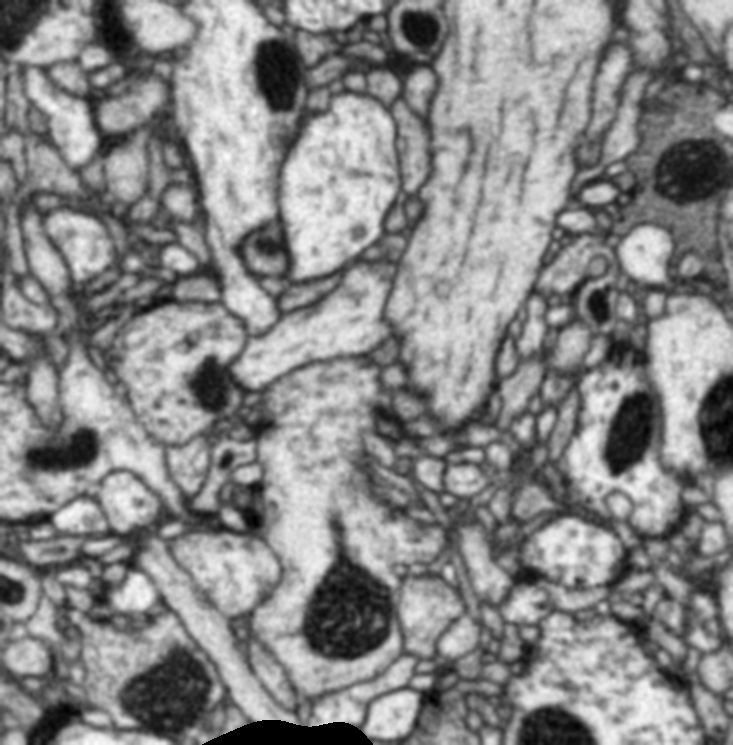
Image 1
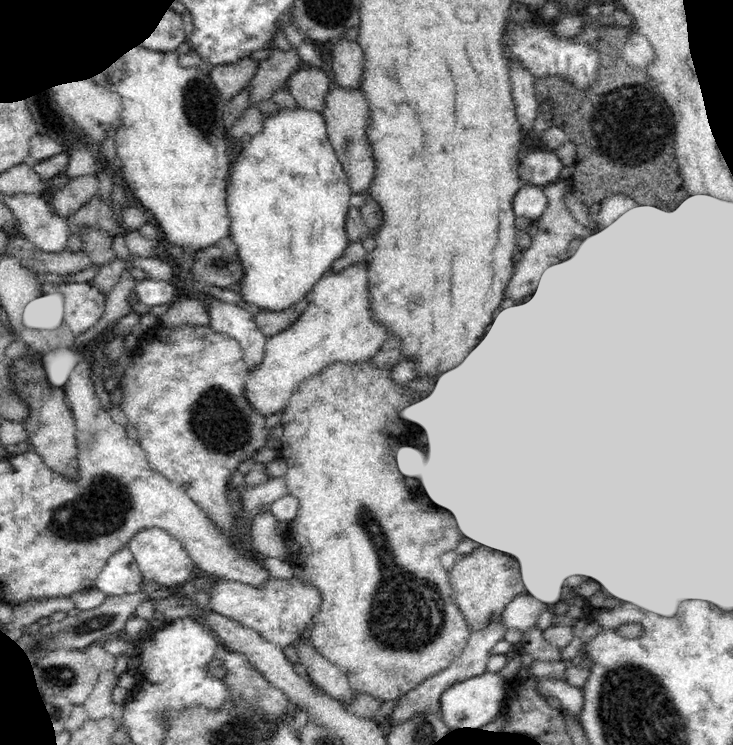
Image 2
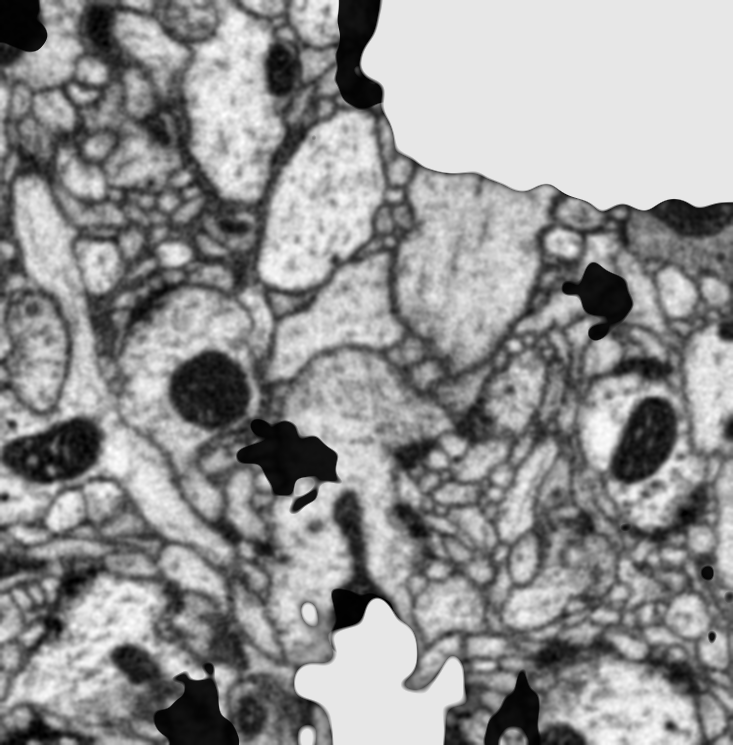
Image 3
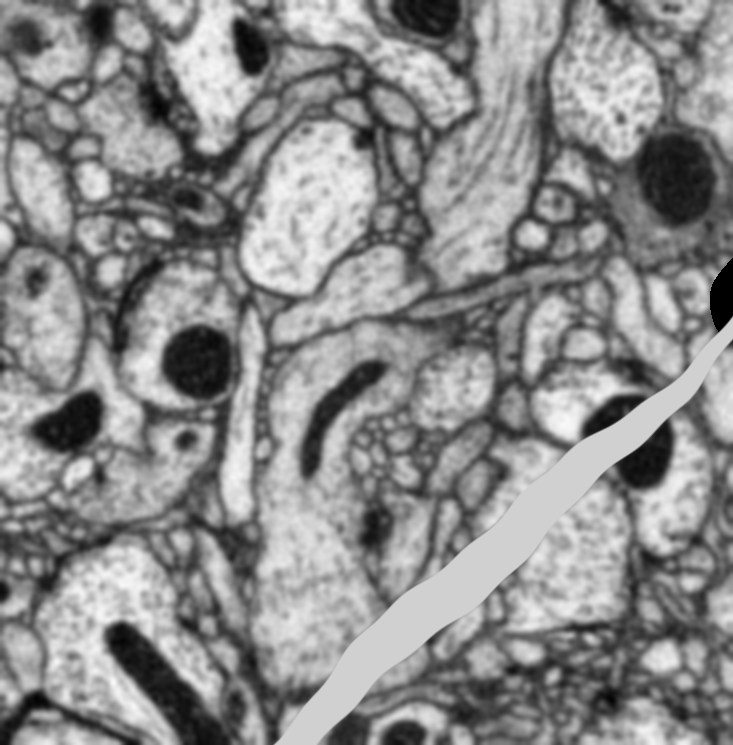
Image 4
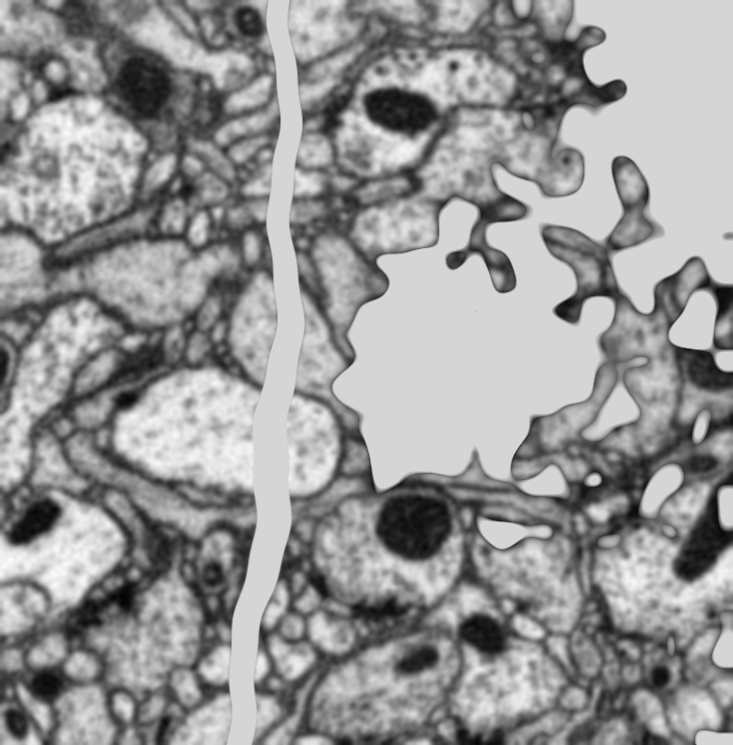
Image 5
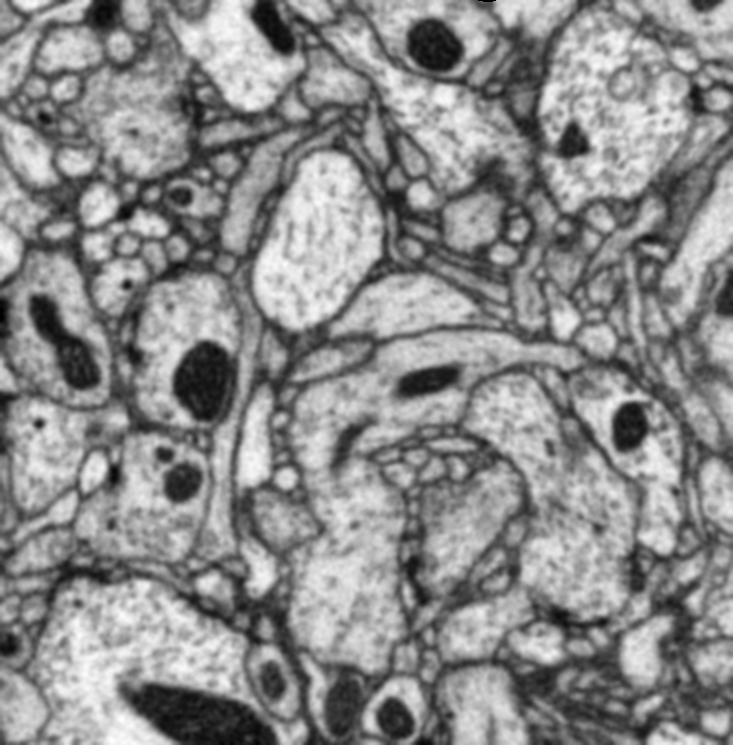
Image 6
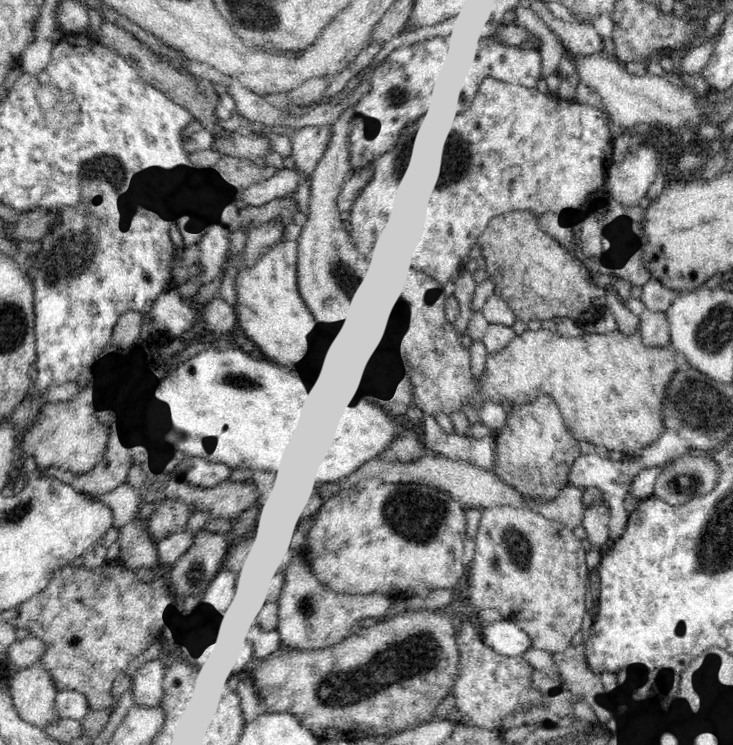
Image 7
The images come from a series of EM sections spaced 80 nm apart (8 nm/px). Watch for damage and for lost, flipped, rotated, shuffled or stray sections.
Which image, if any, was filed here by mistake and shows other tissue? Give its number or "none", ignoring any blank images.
none

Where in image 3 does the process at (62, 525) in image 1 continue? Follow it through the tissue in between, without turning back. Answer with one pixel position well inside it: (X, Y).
(67, 511)

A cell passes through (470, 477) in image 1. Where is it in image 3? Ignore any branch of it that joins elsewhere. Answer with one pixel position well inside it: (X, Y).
(450, 493)

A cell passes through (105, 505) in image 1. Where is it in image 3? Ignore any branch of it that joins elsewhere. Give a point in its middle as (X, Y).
(102, 495)

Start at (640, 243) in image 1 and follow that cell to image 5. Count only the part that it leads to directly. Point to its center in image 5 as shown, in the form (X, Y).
(256, 94)

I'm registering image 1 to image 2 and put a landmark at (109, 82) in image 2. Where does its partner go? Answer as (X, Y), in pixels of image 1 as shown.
(188, 11)

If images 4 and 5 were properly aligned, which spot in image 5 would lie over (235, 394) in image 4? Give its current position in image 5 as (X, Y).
(445, 485)

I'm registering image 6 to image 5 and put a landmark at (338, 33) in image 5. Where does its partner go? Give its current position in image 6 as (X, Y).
(707, 385)

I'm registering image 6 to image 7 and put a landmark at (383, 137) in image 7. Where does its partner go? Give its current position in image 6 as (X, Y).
(594, 408)

